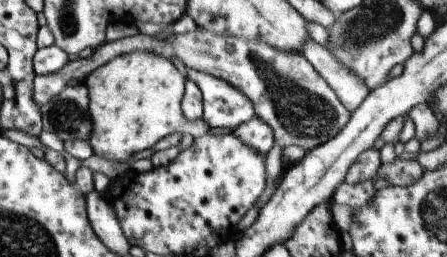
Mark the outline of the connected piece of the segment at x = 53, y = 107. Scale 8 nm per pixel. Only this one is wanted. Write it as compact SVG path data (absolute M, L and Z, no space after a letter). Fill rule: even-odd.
M84 83L67 86L60 95L41 106L43 129L63 142L88 142L94 130L89 104L89 92Z

